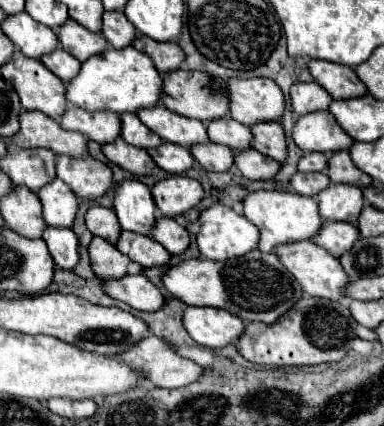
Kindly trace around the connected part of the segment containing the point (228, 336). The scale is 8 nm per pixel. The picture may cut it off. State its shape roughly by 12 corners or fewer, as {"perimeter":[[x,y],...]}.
{"perimeter":[[187,307],[187,333],[221,349],[239,339],[245,323],[215,307]]}

